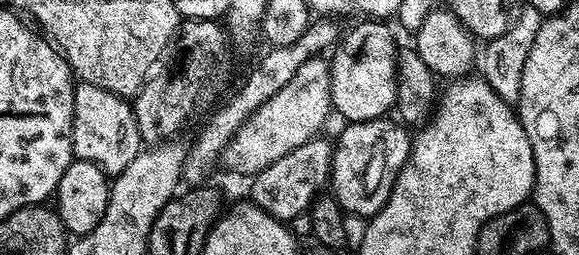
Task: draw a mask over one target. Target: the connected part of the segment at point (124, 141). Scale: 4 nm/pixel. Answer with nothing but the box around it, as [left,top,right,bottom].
[73,82,143,176]

